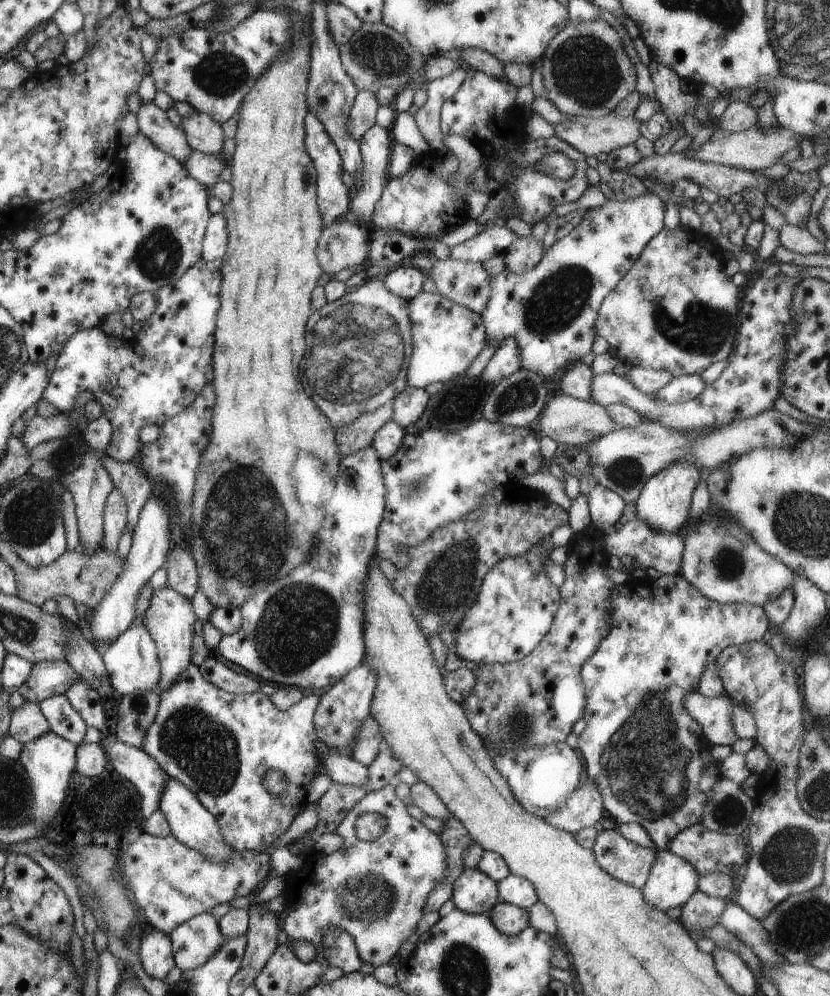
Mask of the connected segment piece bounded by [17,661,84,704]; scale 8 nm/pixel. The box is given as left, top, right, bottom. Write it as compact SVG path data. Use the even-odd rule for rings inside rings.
M66 661L37 662L25 679L26 682L17 690L25 698L25 702L38 704L52 695L64 695L74 681L84 681Z

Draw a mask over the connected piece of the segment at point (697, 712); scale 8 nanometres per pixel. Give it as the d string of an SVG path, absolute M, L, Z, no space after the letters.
M696 690L684 697L683 705L703 728L707 743L732 746L739 739L732 724L733 702L727 694L708 698Z

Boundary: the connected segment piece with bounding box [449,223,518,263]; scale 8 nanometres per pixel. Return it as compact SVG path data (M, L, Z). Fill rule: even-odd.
M491 223L484 232L450 248L449 258L483 263L493 256L504 254L516 237L518 235L506 225Z

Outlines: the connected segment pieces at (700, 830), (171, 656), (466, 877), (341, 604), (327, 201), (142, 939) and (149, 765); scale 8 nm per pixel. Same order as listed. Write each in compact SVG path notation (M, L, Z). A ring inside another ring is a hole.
M696 823L679 832L669 843L668 850L688 861L700 876L708 873L726 873L738 880L748 860L748 840L746 834L725 835Z
M168 585L153 590L149 607L144 614L143 625L153 635L157 646L157 655L161 664L161 679L157 689L159 694L172 686L179 674L192 664L192 637L195 634L193 624L196 619L191 599Z
M466 869L454 881L452 900L455 908L465 913L488 914L500 900L498 883L480 869Z
M372 445L345 456L339 464L335 491L328 498L326 522L318 532L316 548L306 564L294 568L288 576L272 580L261 591L247 598L239 607L242 624L234 634L223 635L216 650L229 665L274 686L288 685L300 689L325 691L362 664L365 644L362 638L364 591L370 554L374 556L378 527L383 519L387 488L381 460Z
M308 112L304 124L306 124L306 152L308 152L310 158L314 160L314 166L316 166L317 170L317 205L318 208L320 208L319 211L323 218L323 223L329 225L335 220L346 218L353 192L348 191L348 188L344 185L344 182L342 182L342 157L334 141L326 132L324 123L318 120L312 112Z
M158 929L149 931L147 935L139 935L135 949L145 972L152 978L164 980L176 966L171 937Z
M116 741L104 748L108 760L115 768L115 774L131 782L141 796L143 826L147 818L156 812L169 776L149 754L141 748Z

